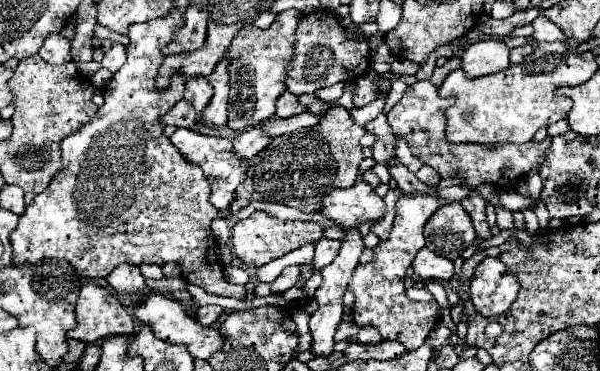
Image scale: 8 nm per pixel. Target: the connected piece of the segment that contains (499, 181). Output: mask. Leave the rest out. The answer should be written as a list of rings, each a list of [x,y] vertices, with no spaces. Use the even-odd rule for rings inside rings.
[[[417,81],[413,85],[409,85],[403,93],[403,97],[397,101],[397,105],[387,113],[389,125],[395,133],[395,137],[403,137],[411,149],[411,153],[415,153],[415,157],[433,167],[441,177],[453,177],[453,175],[461,175],[465,177],[467,185],[477,187],[481,183],[491,183],[491,185],[507,185],[513,183],[521,177],[525,177],[533,167],[537,167],[539,163],[543,163],[551,137],[547,137],[541,143],[521,143],[521,145],[513,145],[507,143],[503,147],[491,149],[491,147],[483,147],[483,145],[453,145],[447,143],[445,139],[445,109],[451,107],[455,103],[453,97],[443,99],[437,93],[437,87],[431,81]]]

